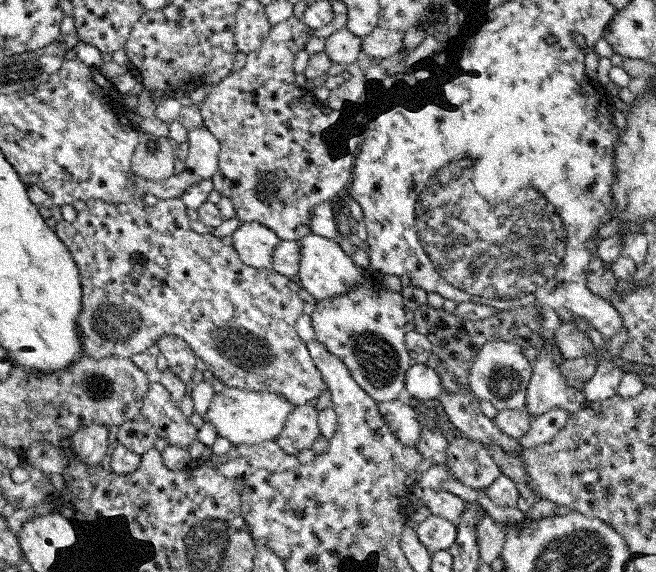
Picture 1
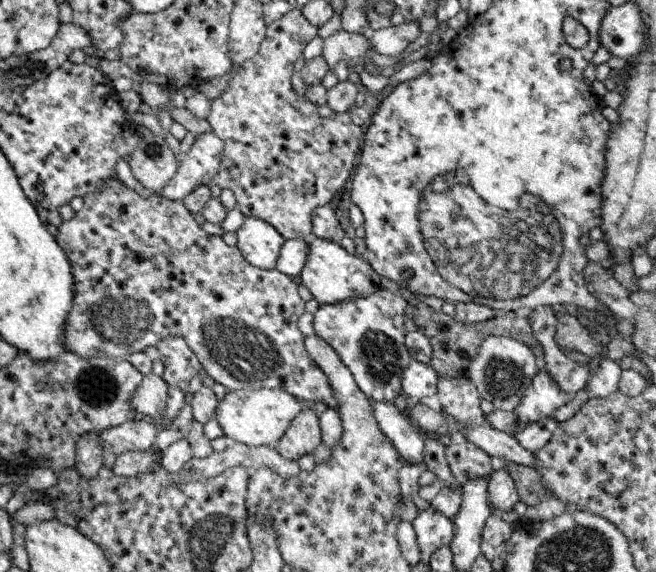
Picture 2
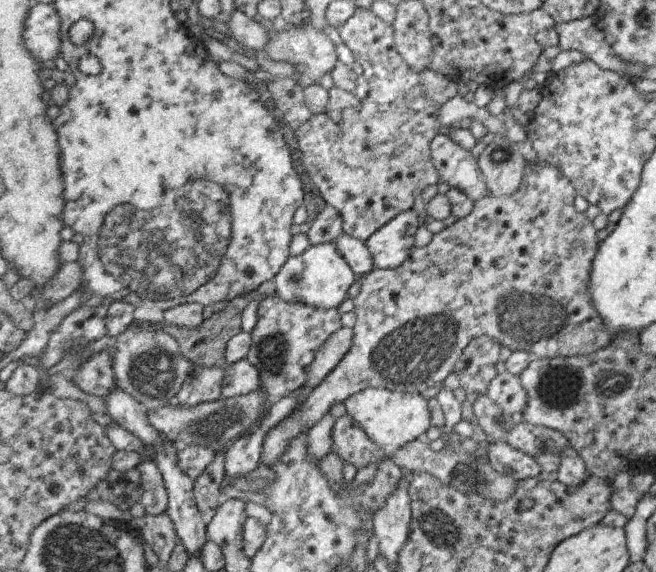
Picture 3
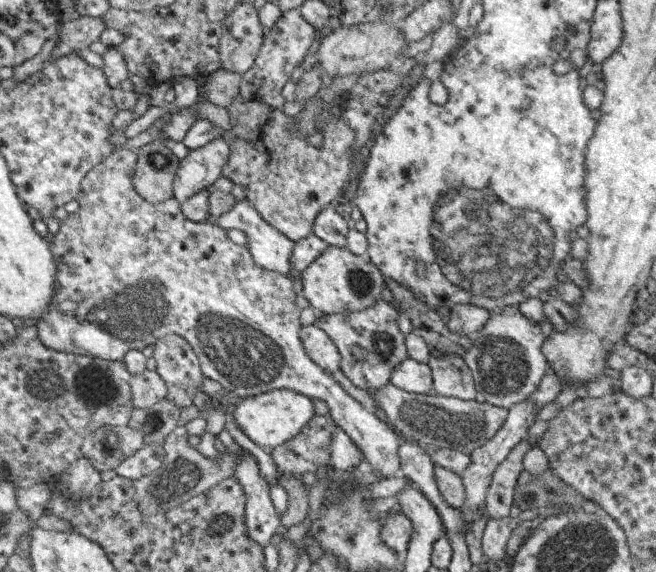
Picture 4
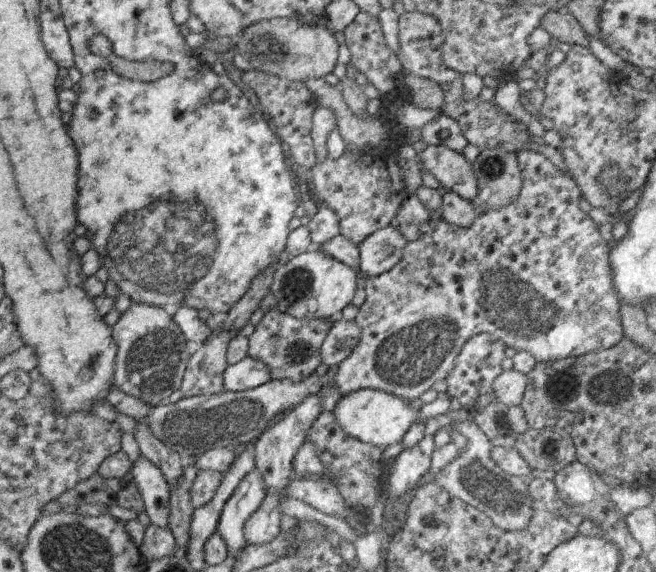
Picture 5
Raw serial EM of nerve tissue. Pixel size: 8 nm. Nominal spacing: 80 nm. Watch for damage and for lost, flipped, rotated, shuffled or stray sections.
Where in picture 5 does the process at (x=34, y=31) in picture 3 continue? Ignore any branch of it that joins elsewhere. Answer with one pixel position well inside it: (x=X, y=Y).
(x=56, y=38)

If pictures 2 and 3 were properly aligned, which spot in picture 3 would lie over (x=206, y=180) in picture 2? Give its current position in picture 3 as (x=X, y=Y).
(x=449, y=180)

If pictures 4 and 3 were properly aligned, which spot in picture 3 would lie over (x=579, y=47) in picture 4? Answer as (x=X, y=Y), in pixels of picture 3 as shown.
(x=76, y=47)

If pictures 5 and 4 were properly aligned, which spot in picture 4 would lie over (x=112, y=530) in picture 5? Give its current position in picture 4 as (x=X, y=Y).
(x=543, y=530)

